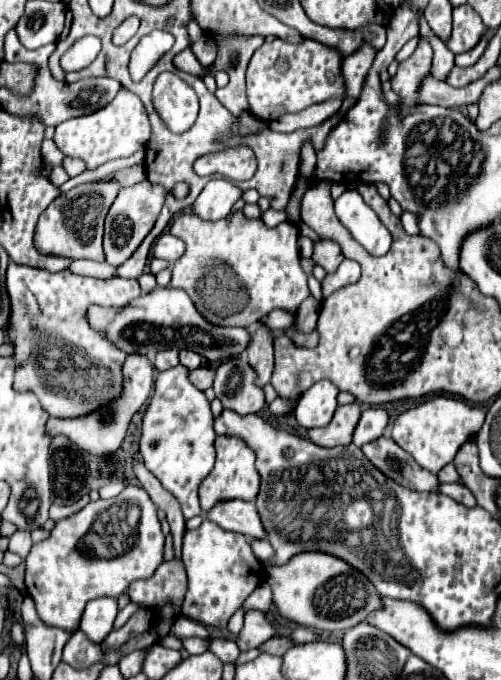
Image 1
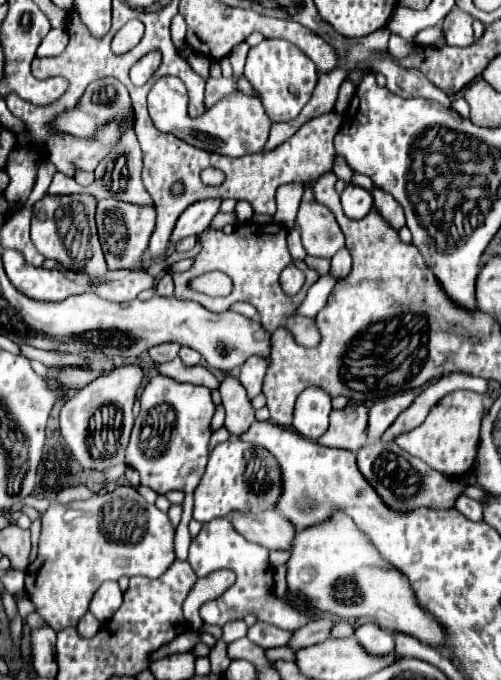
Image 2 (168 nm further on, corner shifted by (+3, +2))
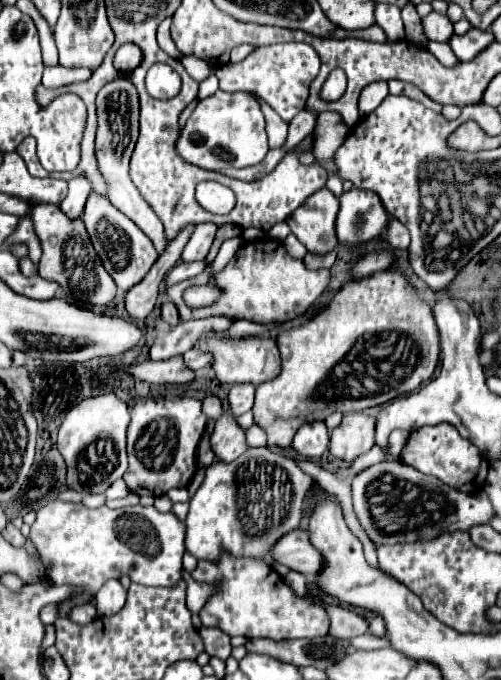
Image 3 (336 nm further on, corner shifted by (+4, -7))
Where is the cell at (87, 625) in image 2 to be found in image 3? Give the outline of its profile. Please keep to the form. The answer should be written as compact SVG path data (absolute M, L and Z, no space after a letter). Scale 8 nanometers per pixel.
M77 606L77 610L73 610L73 614L69 614L69 618L79 624L79 626L85 626L89 622L93 622L97 618L97 612L95 612L95 606Z

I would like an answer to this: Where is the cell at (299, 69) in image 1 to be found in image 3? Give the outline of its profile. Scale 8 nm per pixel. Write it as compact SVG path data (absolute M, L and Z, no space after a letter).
M271 44L255 48L245 60L217 68L219 88L225 92L255 92L285 120L291 122L295 114L305 108L309 98L309 84L319 72L319 54L309 44Z

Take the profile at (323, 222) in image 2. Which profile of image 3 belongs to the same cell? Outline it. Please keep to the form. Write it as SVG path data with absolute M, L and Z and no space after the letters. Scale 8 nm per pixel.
M323 188L317 194L311 194L287 218L287 224L311 254L329 254L339 246L339 238L335 234L337 210L339 200Z

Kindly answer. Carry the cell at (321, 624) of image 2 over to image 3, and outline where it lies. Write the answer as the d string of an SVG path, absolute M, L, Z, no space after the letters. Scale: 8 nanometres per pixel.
M327 606L329 616L329 636L339 640L349 640L353 636L367 632L367 620L357 616L355 612L343 608L343 606Z

